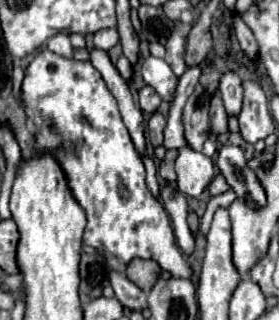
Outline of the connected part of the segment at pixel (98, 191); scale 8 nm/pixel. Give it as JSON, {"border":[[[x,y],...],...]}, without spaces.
{"border":[[[41,50],[25,70],[21,100],[27,118],[35,124],[37,156],[49,154],[59,162],[73,198],[87,214],[89,224],[85,228],[83,242],[103,254],[107,266],[115,272],[123,274],[133,258],[151,258],[157,264],[163,264],[163,270],[171,272],[175,278],[189,278],[191,268],[185,262],[181,250],[177,248],[169,214],[165,212],[163,204],[151,196],[145,184],[145,166],[121,120],[117,102],[107,90],[101,74],[91,66],[91,62],[67,60],[63,56],[53,54],[51,50]]]}

